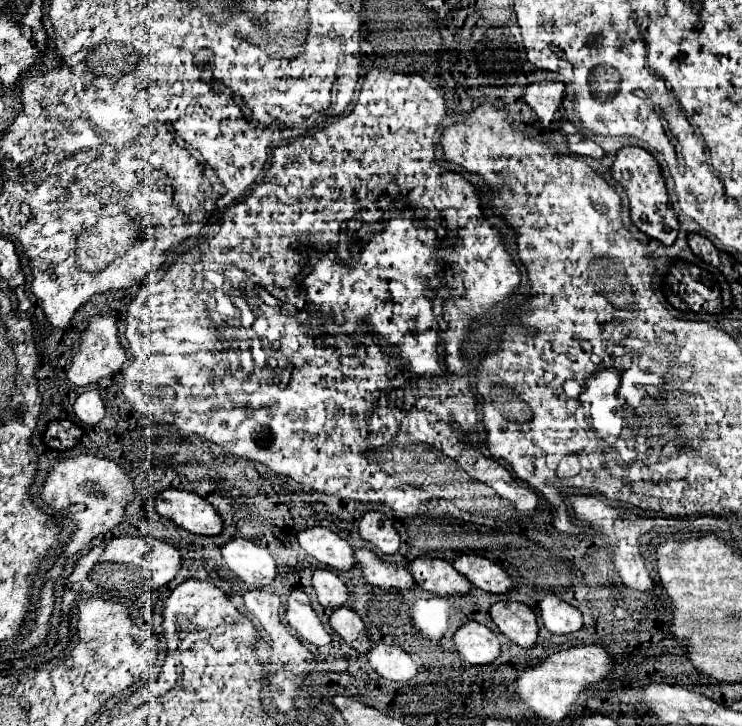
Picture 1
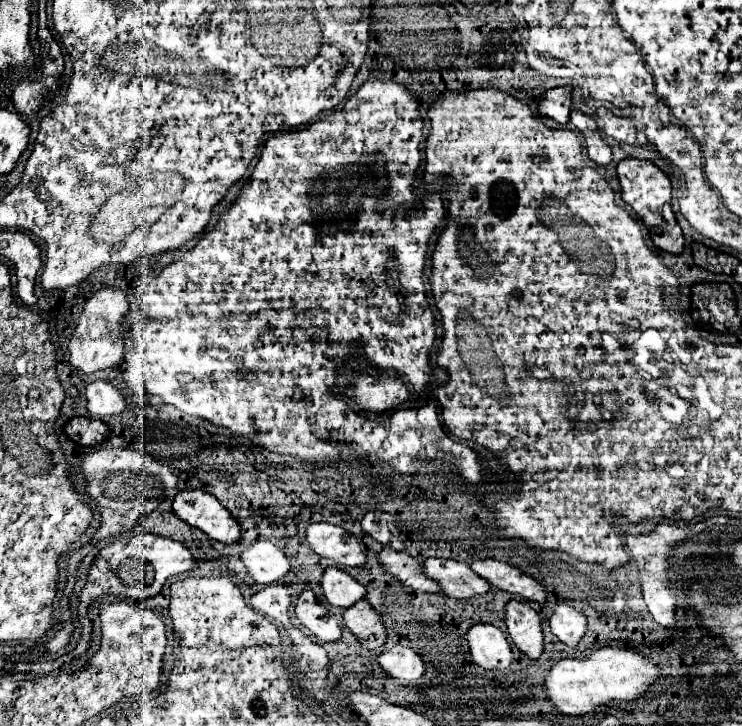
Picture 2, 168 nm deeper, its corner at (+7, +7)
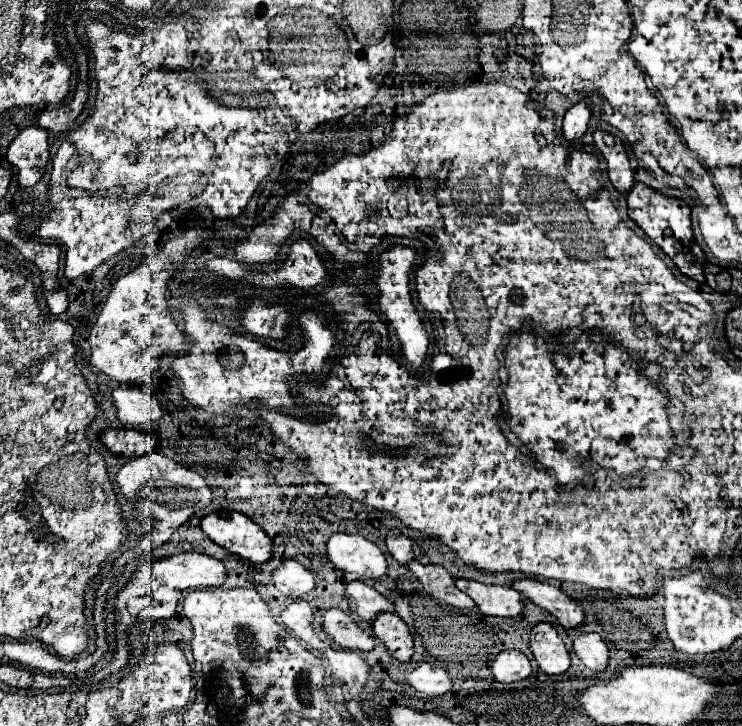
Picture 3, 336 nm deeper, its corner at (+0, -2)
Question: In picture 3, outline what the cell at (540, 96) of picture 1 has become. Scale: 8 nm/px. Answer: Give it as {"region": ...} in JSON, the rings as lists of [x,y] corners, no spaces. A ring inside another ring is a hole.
{"region":[[[585,102],[575,104],[571,110],[567,110],[563,120],[563,134],[567,140],[579,140],[589,130],[591,122],[591,108]]]}

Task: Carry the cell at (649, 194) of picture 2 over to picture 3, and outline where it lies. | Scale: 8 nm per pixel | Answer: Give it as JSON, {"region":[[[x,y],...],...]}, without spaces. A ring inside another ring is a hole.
{"region":[[[637,182],[631,192],[627,194],[627,206],[629,206],[629,218],[673,260],[673,264],[679,268],[681,274],[687,278],[693,278],[697,282],[705,282],[705,264],[707,258],[699,246],[693,242],[693,230],[691,230],[691,210],[683,200],[667,198],[649,186]]]}

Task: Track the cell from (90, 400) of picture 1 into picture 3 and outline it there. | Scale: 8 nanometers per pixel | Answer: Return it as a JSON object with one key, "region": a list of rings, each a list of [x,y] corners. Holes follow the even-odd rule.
{"region":[[[117,388],[113,390],[113,402],[117,406],[117,418],[133,428],[157,422],[163,416],[157,395],[145,389]]]}

